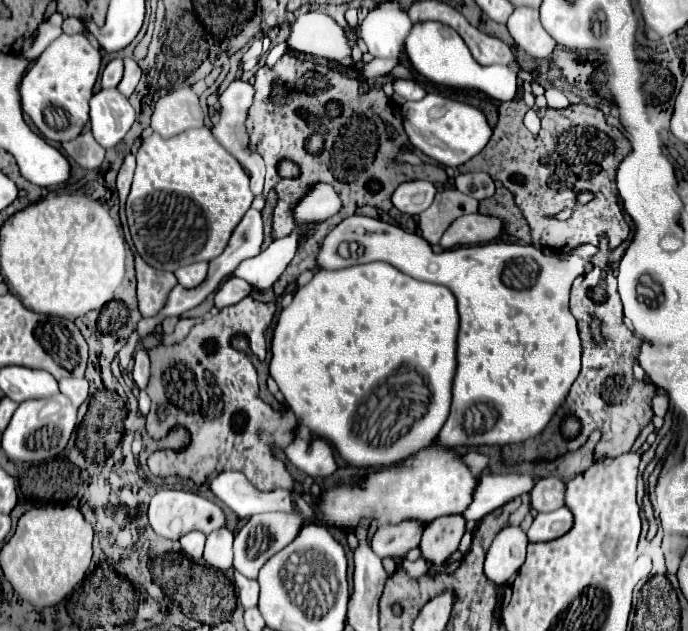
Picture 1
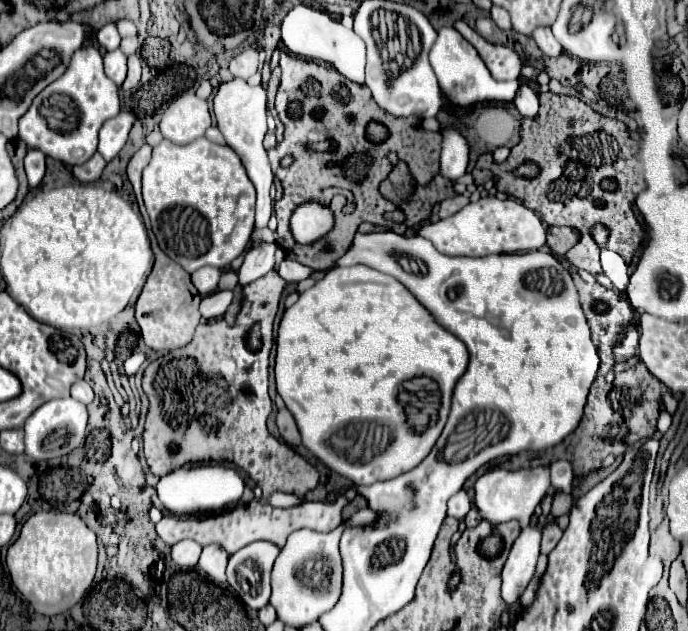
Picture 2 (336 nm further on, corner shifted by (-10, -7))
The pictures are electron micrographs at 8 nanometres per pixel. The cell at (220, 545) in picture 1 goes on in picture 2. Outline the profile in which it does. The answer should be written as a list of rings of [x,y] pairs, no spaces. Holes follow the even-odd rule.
[[[206,545],[202,549],[198,569],[212,583],[224,583],[226,581],[226,573],[224,573],[226,563],[228,563],[228,553],[220,545]]]

